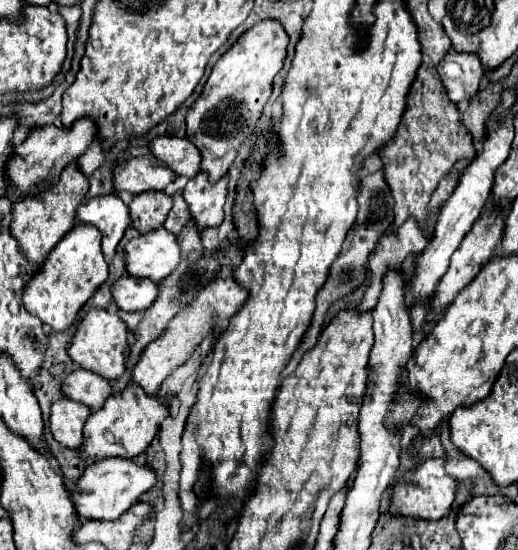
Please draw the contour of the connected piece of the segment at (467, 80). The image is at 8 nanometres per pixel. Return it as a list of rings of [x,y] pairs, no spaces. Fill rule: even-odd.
[[[452,49],[438,63],[438,71],[450,101],[458,105],[468,103],[478,93],[484,75],[484,67],[478,63],[476,55],[460,55]]]

